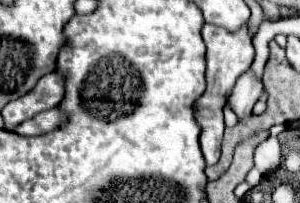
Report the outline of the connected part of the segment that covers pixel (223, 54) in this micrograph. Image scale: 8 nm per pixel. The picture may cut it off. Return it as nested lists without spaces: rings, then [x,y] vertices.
[[[205,23],[205,27],[201,29],[201,37],[207,45],[207,89],[205,93],[195,101],[195,119],[201,127],[201,151],[203,157],[207,161],[207,165],[215,165],[219,161],[221,155],[221,139],[223,139],[223,107],[227,103],[227,95],[233,89],[235,81],[251,67],[253,57],[255,57],[255,49],[251,45],[251,37],[247,35],[247,27],[243,27],[241,31],[235,31],[235,35],[229,35],[229,31],[221,31],[221,27],[213,27],[209,23]]]

